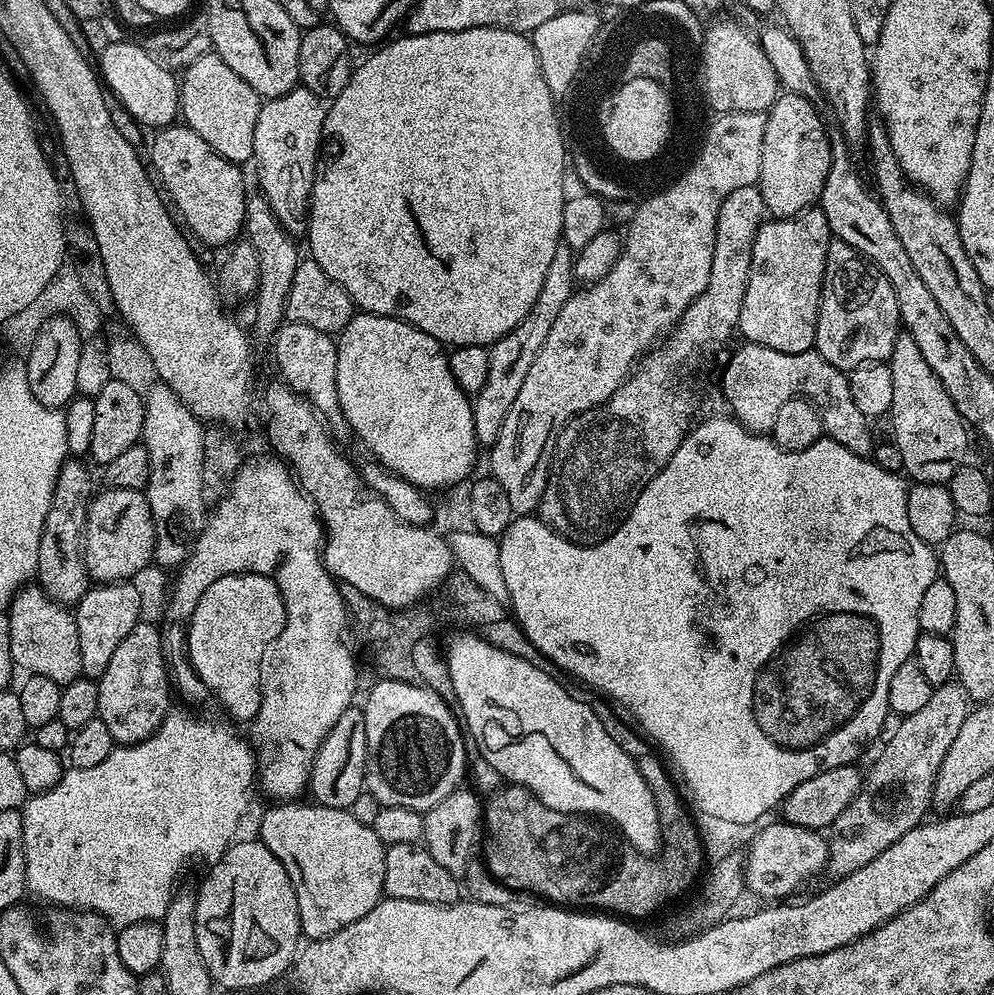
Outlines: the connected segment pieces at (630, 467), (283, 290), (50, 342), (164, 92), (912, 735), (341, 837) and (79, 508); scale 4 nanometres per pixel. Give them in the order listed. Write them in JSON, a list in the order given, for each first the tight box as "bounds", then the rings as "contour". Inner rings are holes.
[{"bounds":[538,184,766,544],"contour":[[[747,184],[738,190],[734,190],[730,194],[726,194],[726,198],[722,202],[722,206],[718,210],[718,226],[716,227],[716,237],[714,238],[714,262],[710,266],[710,282],[706,282],[706,290],[702,290],[702,294],[696,301],[684,311],[684,316],[676,325],[674,331],[667,337],[668,345],[661,352],[652,350],[647,353],[639,361],[638,367],[629,375],[628,379],[622,382],[622,386],[618,386],[618,390],[614,390],[614,394],[604,404],[599,404],[597,408],[591,408],[585,412],[578,412],[560,431],[556,437],[556,450],[552,454],[552,467],[548,473],[548,481],[546,482],[546,490],[542,490],[542,498],[538,515],[542,522],[546,522],[560,536],[564,536],[568,540],[574,541],[576,544],[596,544],[599,540],[604,540],[610,533],[617,528],[618,525],[628,515],[628,511],[632,508],[632,504],[636,501],[637,496],[648,483],[656,479],[659,472],[663,472],[666,465],[671,464],[674,450],[680,448],[680,443],[684,441],[690,431],[690,425],[693,423],[692,411],[696,408],[696,371],[700,368],[704,356],[710,356],[718,351],[728,339],[731,338],[732,332],[737,331],[740,322],[740,311],[742,310],[742,298],[746,294],[746,282],[750,278],[750,254],[754,250],[754,238],[758,234],[761,224],[766,219],[766,209],[764,207],[764,199],[760,193],[759,187],[754,184]]]},{"bounds":[243,194,302,338],"contour":[[[262,194],[249,195],[243,231],[246,233],[247,243],[256,248],[260,267],[260,284],[254,293],[256,332],[260,336],[272,338],[280,329],[280,325],[285,323],[286,298],[290,294],[290,282],[294,282],[294,270],[300,265],[302,253],[296,249],[297,241],[292,233],[284,229],[282,222],[278,222],[278,218],[270,210],[270,202]]]},{"bounds":[27,316,82,409],"contour":[[[55,316],[44,321],[36,330],[36,337],[27,349],[28,381],[38,402],[47,408],[65,409],[78,394],[78,362],[82,347],[82,333],[67,316]]]},{"bounds":[98,39,180,130],"contour":[[[125,39],[106,44],[98,56],[100,58],[99,75],[107,91],[120,101],[123,108],[130,110],[137,124],[148,130],[169,127],[177,119],[180,111],[180,85],[177,77],[173,69],[164,68],[158,62],[154,62],[154,58],[146,54],[143,43],[130,43]]]},{"bounds":[827,682,970,878],"contour":[[[949,682],[933,687],[930,702],[899,721],[876,761],[863,773],[860,793],[832,823],[827,875],[839,878],[866,866],[866,862],[898,842],[902,834],[920,827],[929,815],[928,808],[933,807],[932,791],[942,758],[946,758],[946,750],[958,738],[958,730],[962,730],[969,711],[970,701],[964,687],[959,682]]]},{"bounds":[258,802,386,940],"contour":[[[276,802],[264,812],[260,820],[258,839],[264,844],[278,862],[282,862],[286,874],[290,874],[290,882],[294,886],[294,894],[298,898],[298,918],[300,931],[308,940],[321,940],[346,926],[350,922],[358,922],[384,896],[384,871],[386,845],[374,834],[371,824],[358,822],[354,814],[347,808],[331,808],[315,802]]]},{"bounds":[35,458,93,606],"contour":[[[76,458],[65,460],[58,482],[54,482],[50,510],[46,510],[46,526],[42,526],[42,542],[38,542],[35,574],[40,589],[51,600],[65,606],[79,604],[90,587],[88,567],[84,565],[84,527],[93,495],[92,476],[84,462]]]}]

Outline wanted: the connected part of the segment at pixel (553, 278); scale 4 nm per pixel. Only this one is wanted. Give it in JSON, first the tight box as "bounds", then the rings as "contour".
{"bounds":[472,242,577,450],"contour":[[[562,242],[554,250],[550,266],[546,266],[546,279],[538,290],[538,298],[534,298],[530,314],[522,318],[513,332],[506,333],[488,348],[486,382],[482,382],[480,391],[475,393],[472,400],[474,434],[481,449],[490,450],[498,434],[502,434],[502,422],[506,422],[506,414],[510,414],[510,406],[514,406],[514,398],[518,398],[518,390],[522,390],[522,382],[526,382],[526,374],[530,371],[538,350],[542,350],[542,342],[546,342],[546,334],[550,334],[562,306],[566,306],[566,302],[572,297],[577,282],[573,249]]]}

